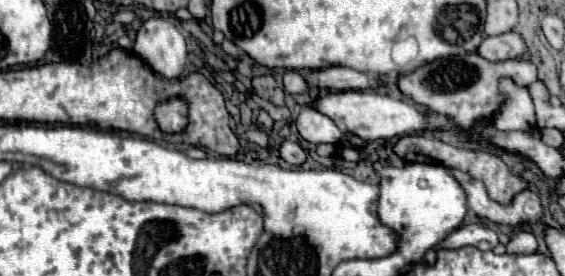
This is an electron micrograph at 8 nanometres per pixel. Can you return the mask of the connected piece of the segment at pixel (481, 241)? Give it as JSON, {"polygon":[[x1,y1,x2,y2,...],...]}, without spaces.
{"polygon":[[469,224,463,226,459,230,455,230,451,236,447,236,443,240,443,248,461,248,461,246,475,246,481,250,493,250,497,244,497,234,485,226,477,226,477,224]]}

